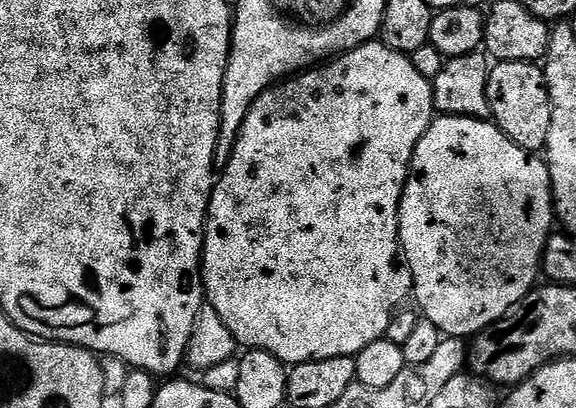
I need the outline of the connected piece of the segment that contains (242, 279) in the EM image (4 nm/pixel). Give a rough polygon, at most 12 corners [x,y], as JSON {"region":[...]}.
{"region":[[369,42],[268,88],[215,181],[206,300],[286,366],[412,292],[433,119]]}

